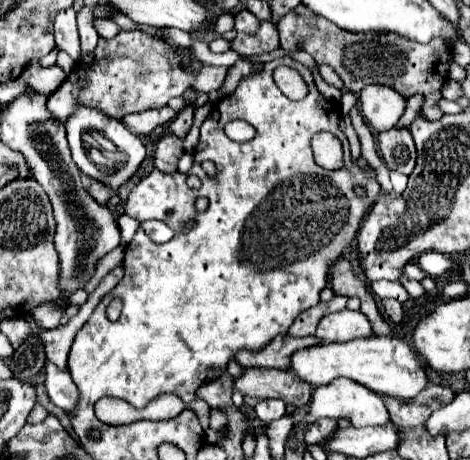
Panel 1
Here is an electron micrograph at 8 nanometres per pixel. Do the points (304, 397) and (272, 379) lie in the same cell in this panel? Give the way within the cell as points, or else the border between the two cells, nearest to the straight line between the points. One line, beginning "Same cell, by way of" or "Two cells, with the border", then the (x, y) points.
Same cell, by way of (289, 392)

